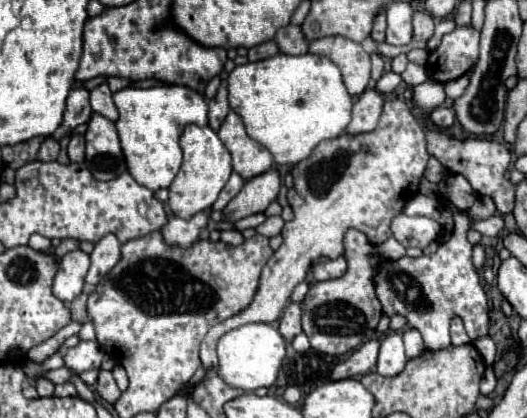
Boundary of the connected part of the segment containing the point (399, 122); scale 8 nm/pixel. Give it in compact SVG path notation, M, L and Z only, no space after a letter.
M389 98L385 100L379 124L373 132L367 134L359 134L359 136L347 136L341 134L339 138L321 142L313 154L309 158L305 158L303 162L299 162L293 168L293 188L287 192L287 200L289 206L295 212L295 218L291 222L285 222L281 236L283 236L283 244L279 246L279 250L273 252L273 256L269 258L269 262L263 266L261 278L259 278L259 290L251 302L251 306L247 306L247 310L241 310L239 314L219 322L217 326L213 326L207 336L201 342L201 364L205 370L211 370L217 366L217 356L215 356L215 346L217 340L243 324L249 322L267 322L273 324L279 320L281 312L285 310L289 296L293 292L293 288L305 280L307 270L317 262L317 258L329 258L335 260L343 254L343 236L349 228L357 228L361 232L365 232L373 244L385 242L387 238L391 238L391 218L395 218L403 206L419 192L419 182L423 178L423 172L427 168L427 160L429 160L429 152L427 152L427 140L425 140L425 132L423 128L415 128L413 122L413 114L409 110L407 104L401 104L399 100L393 100L389 104Z

